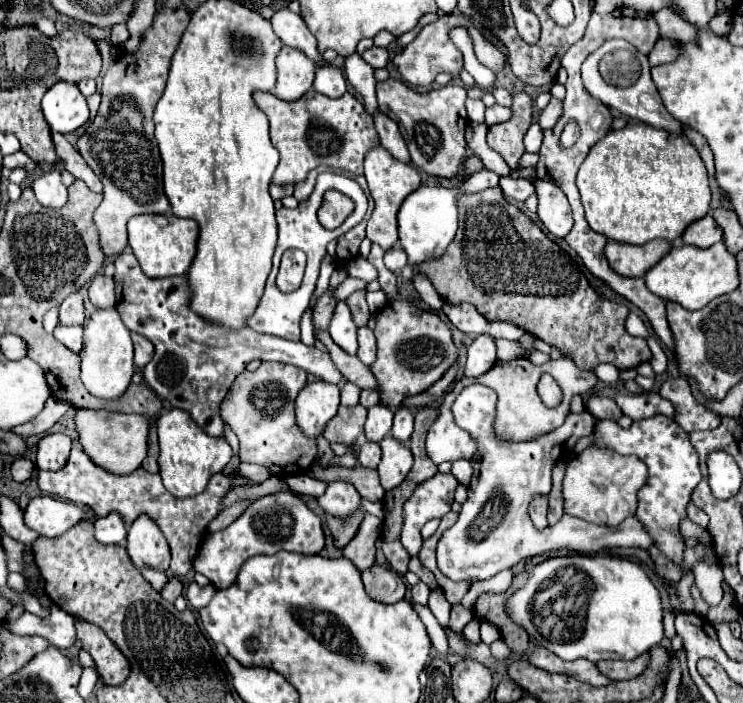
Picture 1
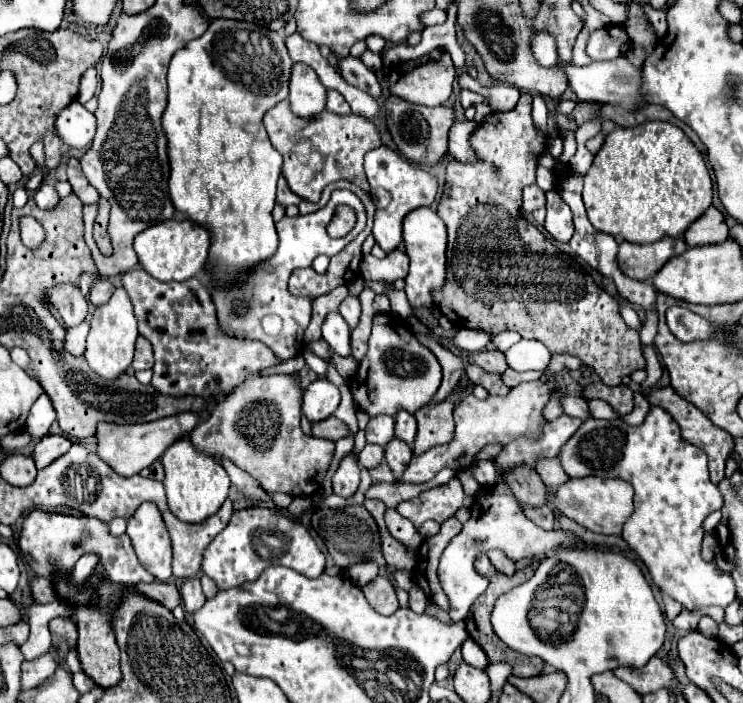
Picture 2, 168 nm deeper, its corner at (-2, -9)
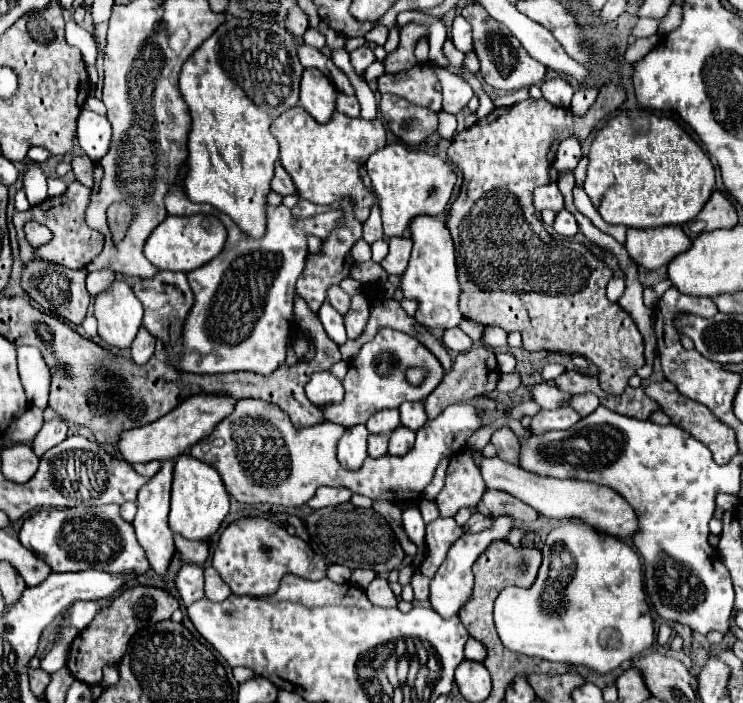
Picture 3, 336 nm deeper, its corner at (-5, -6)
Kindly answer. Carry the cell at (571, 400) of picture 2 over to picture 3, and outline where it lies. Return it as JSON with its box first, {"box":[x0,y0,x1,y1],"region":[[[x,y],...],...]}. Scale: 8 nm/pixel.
{"box":[530,383,570,409],"region":[[[536,383],[530,387],[530,397],[542,407],[542,409],[558,409],[558,407],[566,407],[570,395],[562,393],[554,383]]]}

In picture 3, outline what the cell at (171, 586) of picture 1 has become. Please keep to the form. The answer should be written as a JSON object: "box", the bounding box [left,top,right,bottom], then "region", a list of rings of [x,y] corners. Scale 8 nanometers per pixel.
{"box":[66,585,178,685],"region":[[[142,585],[124,589],[118,597],[112,599],[112,605],[102,613],[98,613],[94,621],[72,641],[66,667],[78,681],[84,681],[86,685],[98,685],[102,681],[102,667],[106,663],[118,663],[122,659],[134,633],[162,619],[170,619],[170,615],[176,609],[178,609],[178,601],[162,589],[142,587]]]}

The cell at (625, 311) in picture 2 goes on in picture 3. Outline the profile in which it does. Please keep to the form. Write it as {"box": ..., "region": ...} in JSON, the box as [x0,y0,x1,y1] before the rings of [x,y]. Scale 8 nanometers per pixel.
{"box":[608,277,624,301],"region":[[[612,277],[608,281],[608,299],[618,301],[622,293],[624,293],[624,279],[622,277]]]}

